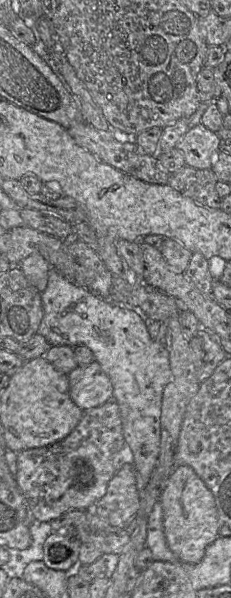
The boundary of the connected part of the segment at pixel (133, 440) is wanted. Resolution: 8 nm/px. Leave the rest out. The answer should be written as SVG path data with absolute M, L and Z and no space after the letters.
M55 269L48 273L48 284L41 293L43 318L37 333L42 335L50 345L67 345L88 347L95 360L109 377L113 387L113 397L119 407L123 436L133 454L136 470L136 487L143 490L148 484L157 464L161 440L161 406L163 390L172 379L169 353L163 342L151 339L144 319L134 310L108 303L82 287L78 287Z

